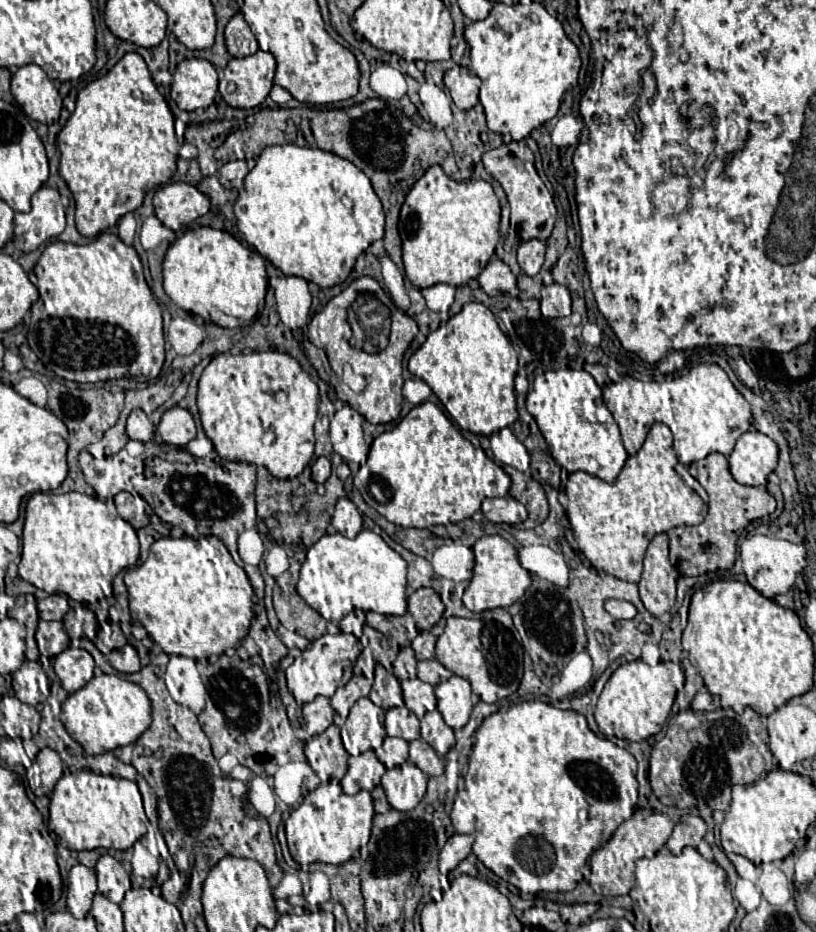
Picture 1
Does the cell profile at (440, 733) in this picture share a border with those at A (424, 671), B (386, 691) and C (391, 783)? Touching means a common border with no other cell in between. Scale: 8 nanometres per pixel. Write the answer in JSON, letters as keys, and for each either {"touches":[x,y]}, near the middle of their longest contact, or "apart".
{"A":"apart","B":"apart","C":"apart"}

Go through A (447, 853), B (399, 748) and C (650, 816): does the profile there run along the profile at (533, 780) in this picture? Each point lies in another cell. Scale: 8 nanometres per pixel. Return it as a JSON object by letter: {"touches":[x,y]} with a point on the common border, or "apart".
{"A":{"touches":[466,834]},"B":"apart","C":{"touches":[606,842]}}

